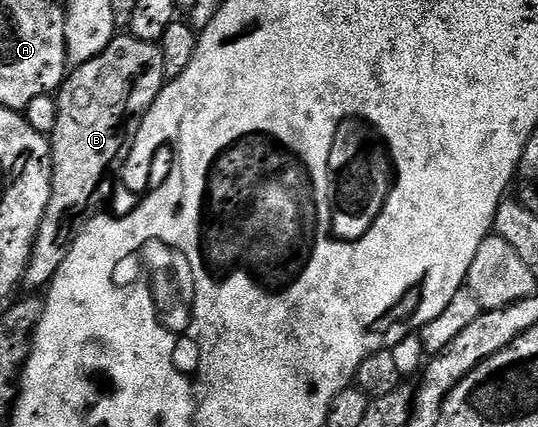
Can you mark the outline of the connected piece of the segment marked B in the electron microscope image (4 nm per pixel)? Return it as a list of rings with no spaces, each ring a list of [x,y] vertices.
[[[131,33],[117,34],[98,57],[67,72],[56,95],[58,119],[50,136],[50,201],[46,213],[42,213],[24,270],[22,287],[28,290],[25,292],[40,293],[47,288],[88,220],[111,197],[112,175],[121,174],[132,152],[132,141],[165,82],[159,43],[138,41]]]

